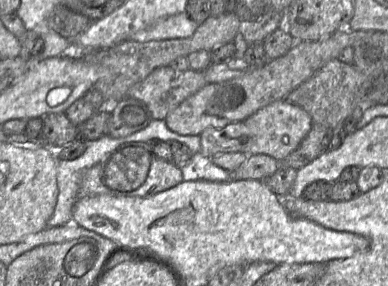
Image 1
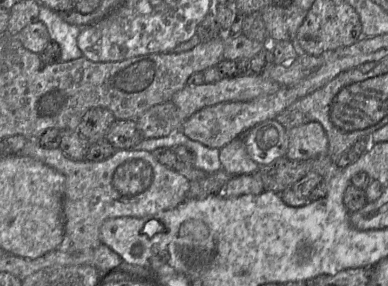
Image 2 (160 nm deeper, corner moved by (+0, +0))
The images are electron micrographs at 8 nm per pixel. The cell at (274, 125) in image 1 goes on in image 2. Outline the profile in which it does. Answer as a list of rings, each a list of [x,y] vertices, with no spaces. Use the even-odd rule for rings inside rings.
[[[308,122],[287,131],[289,147],[285,158],[307,160],[328,153],[328,138],[320,123]]]

